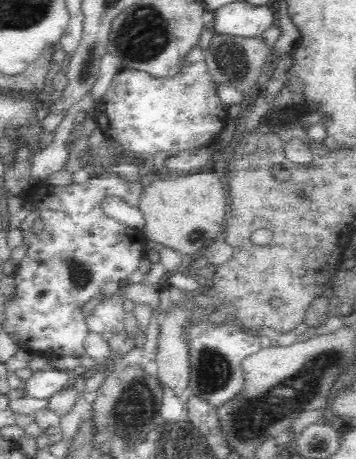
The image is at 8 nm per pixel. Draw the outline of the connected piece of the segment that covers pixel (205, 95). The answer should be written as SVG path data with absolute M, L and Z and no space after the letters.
M195 44L184 57L182 67L178 69L176 75L158 78L145 71L121 69L113 77L107 92L97 102L95 116L105 137L115 143L118 151L129 151L148 162L158 151L174 156L217 140L225 124L234 114L220 100L214 81L204 61L204 51Z

